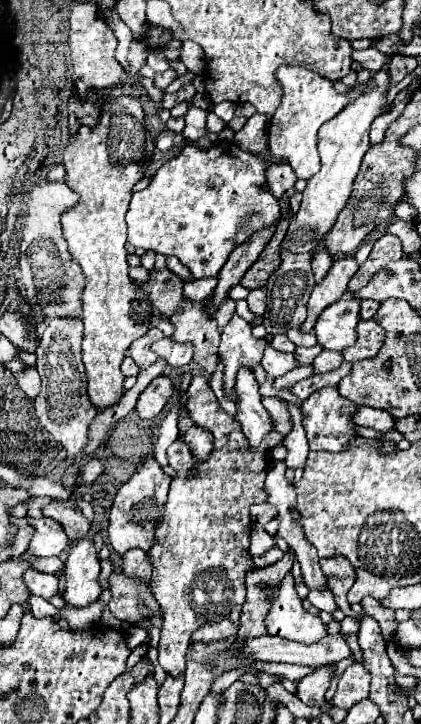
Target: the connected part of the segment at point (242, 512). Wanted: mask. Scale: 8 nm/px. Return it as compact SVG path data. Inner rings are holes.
M195 375L187 389L187 415L193 425L207 429L213 435L213 453L205 461L195 461L189 445L177 437L167 449L167 461L177 471L171 481L169 497L165 501L165 513L161 517L161 533L155 533L155 543L147 551L147 559L153 565L153 595L161 605L161 639L159 639L159 665L169 675L181 675L185 671L185 653L191 645L191 633L205 625L223 619L231 613L231 605L245 603L245 573L253 569L253 557L247 553L251 535L249 507L265 501L265 475L269 471L269 459L265 451L253 449L245 439L239 423L225 413L215 393L209 387L207 377Z

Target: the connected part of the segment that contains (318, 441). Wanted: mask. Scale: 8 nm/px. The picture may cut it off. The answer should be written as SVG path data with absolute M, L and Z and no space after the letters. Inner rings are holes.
M327 387L311 395L301 403L303 413L303 427L307 431L307 441L313 451L343 451L349 447L347 443L355 439L355 425L351 423L351 415L357 411L357 405L353 405L349 399L341 397L337 387Z

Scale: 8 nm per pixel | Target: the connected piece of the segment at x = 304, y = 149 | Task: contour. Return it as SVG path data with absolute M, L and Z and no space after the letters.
M285 65L275 71L275 79L281 83L283 99L277 107L271 127L269 127L269 151L271 155L279 159L289 159L289 165L300 179L308 180L321 167L319 153L317 153L317 131L323 123L333 119L357 93L365 89L367 83L359 83L353 87L349 95L339 95L333 89L333 83L329 79L319 77L317 73L297 67L297 65Z

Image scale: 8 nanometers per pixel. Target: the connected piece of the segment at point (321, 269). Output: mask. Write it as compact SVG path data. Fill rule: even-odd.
M321 249L321 251L315 251L315 253L313 253L311 269L313 269L315 283L319 283L319 281L327 275L327 271L329 271L329 267L331 267L331 265L333 265L333 259L327 255L327 251L325 251L325 249Z

